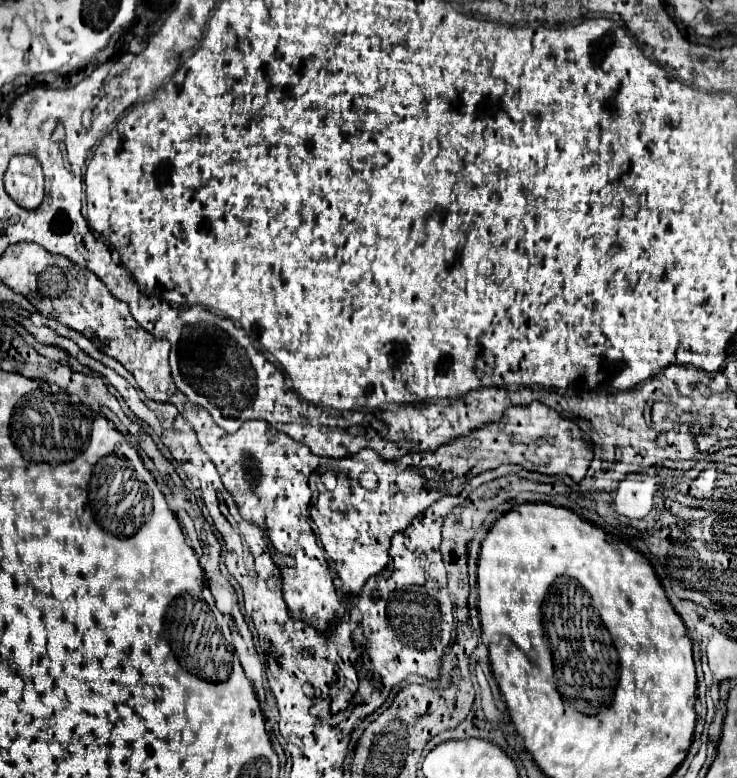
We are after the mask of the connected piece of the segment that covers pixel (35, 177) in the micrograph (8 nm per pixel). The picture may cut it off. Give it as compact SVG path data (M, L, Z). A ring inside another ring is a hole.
M14 155L6 171L6 193L24 209L36 209L44 199L44 173L34 155Z

